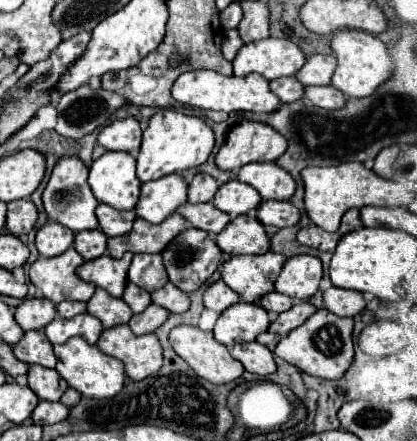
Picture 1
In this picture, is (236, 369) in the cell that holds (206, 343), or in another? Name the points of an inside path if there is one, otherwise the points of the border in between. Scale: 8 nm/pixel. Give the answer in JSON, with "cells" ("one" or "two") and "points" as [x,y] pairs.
{"cells":"one","points":[[217,359]]}

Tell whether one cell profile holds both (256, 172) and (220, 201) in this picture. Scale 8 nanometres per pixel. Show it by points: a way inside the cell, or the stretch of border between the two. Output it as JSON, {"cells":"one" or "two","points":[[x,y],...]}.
{"cells":"two","points":[[234,176],[241,183],[246,183],[257,189],[262,200]]}

